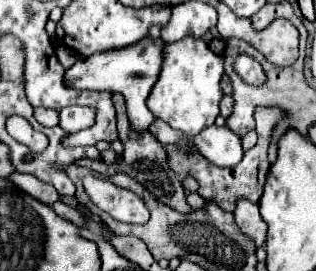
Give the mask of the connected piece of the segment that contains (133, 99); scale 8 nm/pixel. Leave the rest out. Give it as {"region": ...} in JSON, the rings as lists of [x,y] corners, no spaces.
{"region":[[[141,39],[139,43],[133,43],[131,47],[121,47],[115,51],[97,51],[95,55],[79,59],[73,67],[65,73],[65,83],[75,89],[91,89],[91,91],[109,91],[109,93],[121,93],[127,103],[127,111],[131,115],[131,127],[135,131],[147,131],[153,123],[153,113],[147,109],[145,99],[155,85],[155,79],[159,79],[161,63],[163,63],[163,47],[165,43],[161,39]]]}

